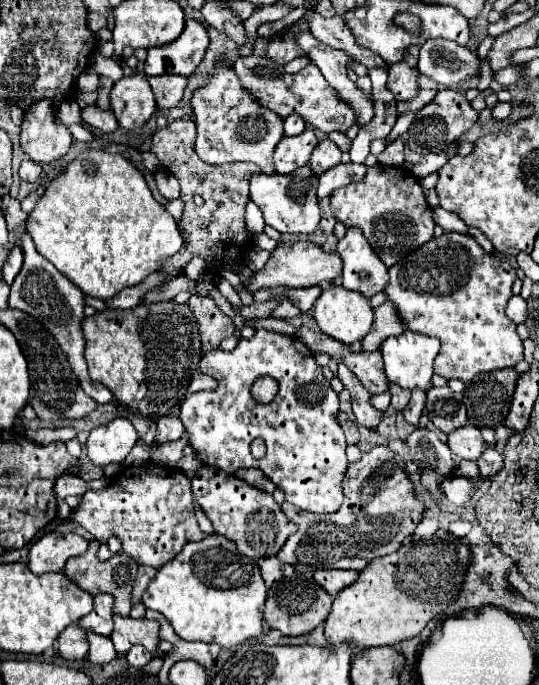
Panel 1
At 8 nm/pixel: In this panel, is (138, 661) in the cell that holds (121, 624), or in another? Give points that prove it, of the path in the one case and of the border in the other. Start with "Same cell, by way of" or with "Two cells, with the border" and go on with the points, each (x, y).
Two cells, with the border (125, 655), (135, 644), (142, 644), (143, 646), (147, 647), (147, 650), (150, 650), (153, 653), (154, 657)

